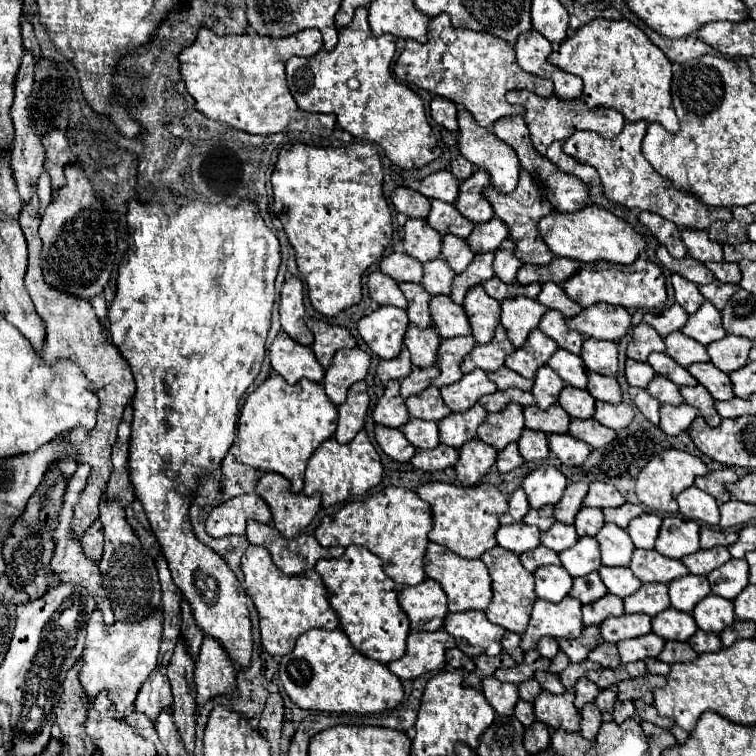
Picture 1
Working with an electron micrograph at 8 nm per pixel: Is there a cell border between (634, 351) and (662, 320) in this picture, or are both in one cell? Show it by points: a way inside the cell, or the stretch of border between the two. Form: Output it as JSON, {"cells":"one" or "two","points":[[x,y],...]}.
{"cells":"two","points":[[642,322],[651,325],[658,332],[658,335],[664,338]]}

